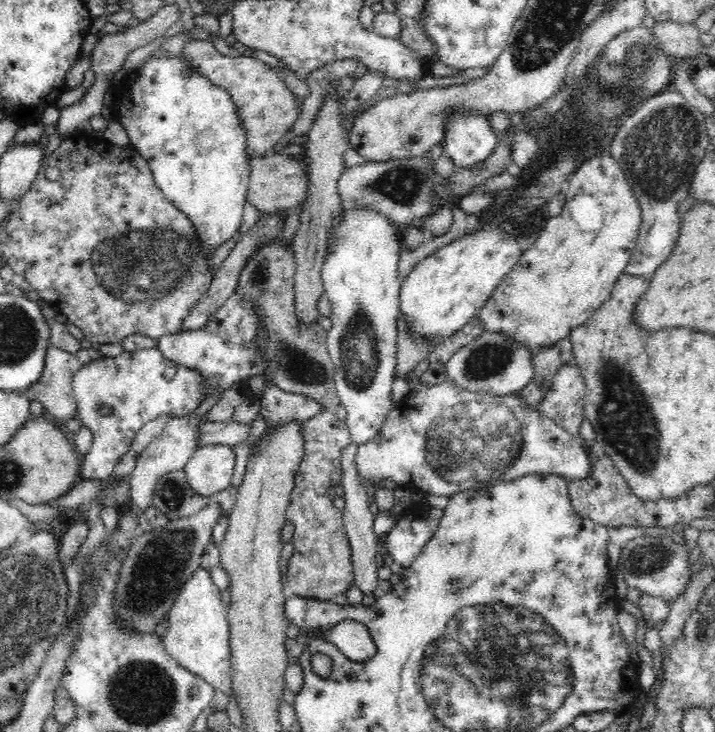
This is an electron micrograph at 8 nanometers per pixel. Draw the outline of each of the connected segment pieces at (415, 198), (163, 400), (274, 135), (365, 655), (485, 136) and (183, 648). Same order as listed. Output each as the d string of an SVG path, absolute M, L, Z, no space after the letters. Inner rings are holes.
M424 155L388 162L369 161L345 168L338 181L338 195L342 199L344 211L370 209L380 213L394 227L403 229L421 224L442 204L442 200L434 192L435 181L440 179L433 163L434 160Z
M145 348L136 351L125 351L120 352L118 356L101 356L96 360L92 360L88 364L82 365L82 368L74 374L74 378L72 378L72 391L74 391L74 399L76 399L76 418L81 420L84 426L90 429L90 432L94 433L94 440L93 444L90 447L90 450L87 452L86 456L82 458L81 467L80 467L80 474L83 478L87 478L88 480L106 480L106 478L110 478L113 474L114 469L116 466L121 462L122 458L128 452L131 451L131 444L135 439L135 436L138 434L138 431L146 424L149 423L151 420L154 420L157 416L160 415L172 415L174 417L182 417L188 415L190 412L192 413L202 402L206 399L205 390L205 382L207 378L200 374L197 370L193 368L188 368L187 366L181 364L175 364L170 359L167 359L162 355L162 353L158 350L158 348ZM102 404L107 404L112 409L110 414L101 414L99 411L100 406Z
M190 39L184 45L183 56L194 72L199 72L212 84L217 84L229 92L246 133L247 156L249 158L263 157L276 150L276 144L291 130L301 113L294 93L278 76L278 72L252 56L224 56L214 48L212 41L206 41L206 39Z
M346 619L325 632L329 640L347 659L368 661L376 655L376 645L368 627L352 619Z
M460 111L449 116L441 145L443 154L452 159L456 168L475 167L494 152L499 143L499 134L490 125L490 120L488 115L472 115L470 111Z
M200 566L186 580L168 615L168 628L163 638L168 655L179 666L208 682L216 691L232 695L233 665L230 652L228 607L222 603L220 589L214 584L208 569Z

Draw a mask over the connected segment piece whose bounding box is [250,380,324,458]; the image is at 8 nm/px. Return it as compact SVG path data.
M266 380L265 388L260 397L259 410L266 421L266 430L258 439L253 440L250 458L256 454L257 446L270 429L275 429L280 423L304 422L322 412L322 408L324 408L324 405L320 401L306 397L304 394L283 391L278 388L276 383Z

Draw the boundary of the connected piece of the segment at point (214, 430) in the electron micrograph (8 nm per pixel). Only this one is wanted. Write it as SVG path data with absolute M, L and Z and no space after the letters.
M226 420L226 422L206 421L199 426L197 443L200 447L206 445L226 444L236 446L246 440L250 432L251 424L244 424L237 420Z

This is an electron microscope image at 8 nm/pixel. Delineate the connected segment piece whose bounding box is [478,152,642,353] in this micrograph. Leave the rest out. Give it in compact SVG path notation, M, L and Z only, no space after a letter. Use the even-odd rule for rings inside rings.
M609 153L596 154L576 168L566 184L564 194L565 204L561 214L547 218L537 238L525 245L514 268L506 274L478 312L486 331L505 333L505 336L517 340L534 353L569 338L574 328L590 321L591 316L610 298L612 288L618 276L624 274L639 238L642 220L640 204L621 166Z

